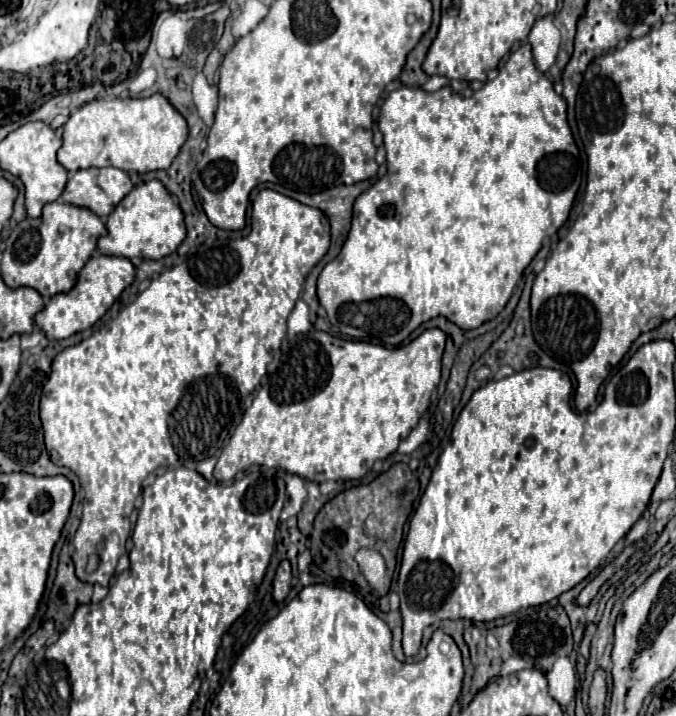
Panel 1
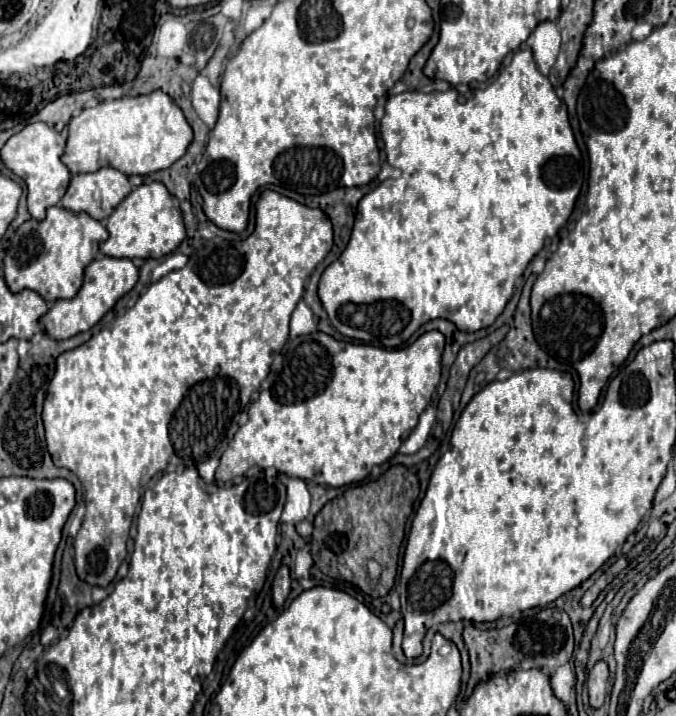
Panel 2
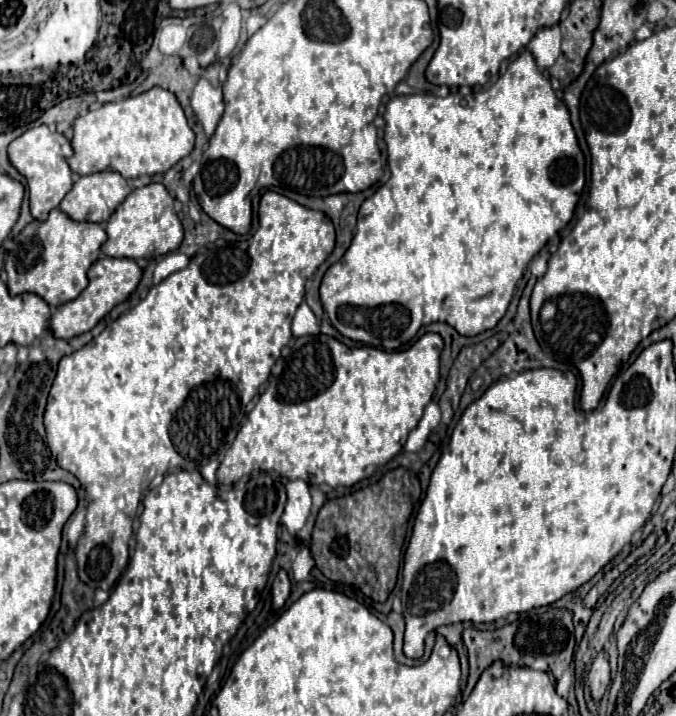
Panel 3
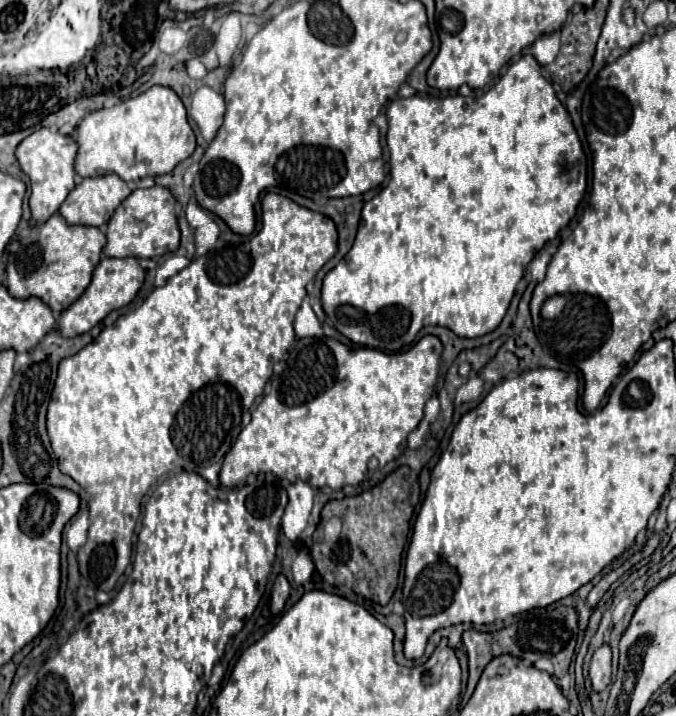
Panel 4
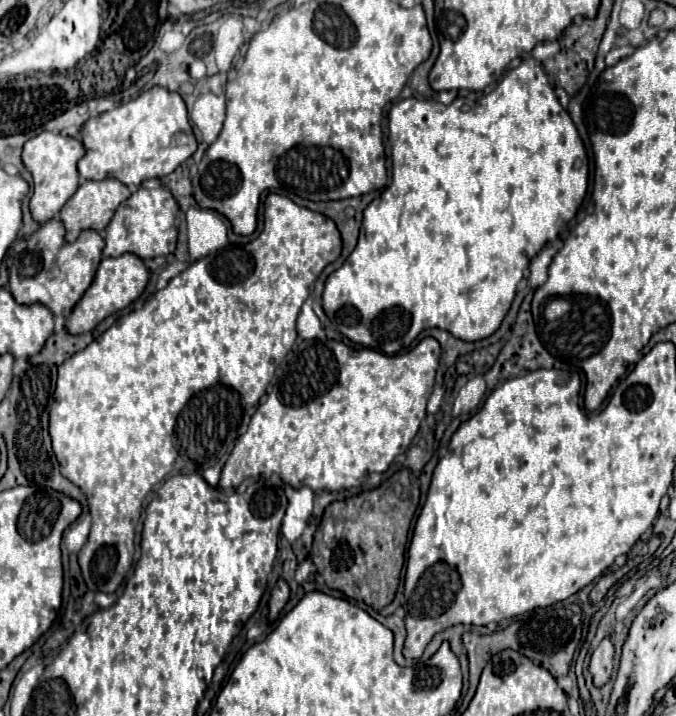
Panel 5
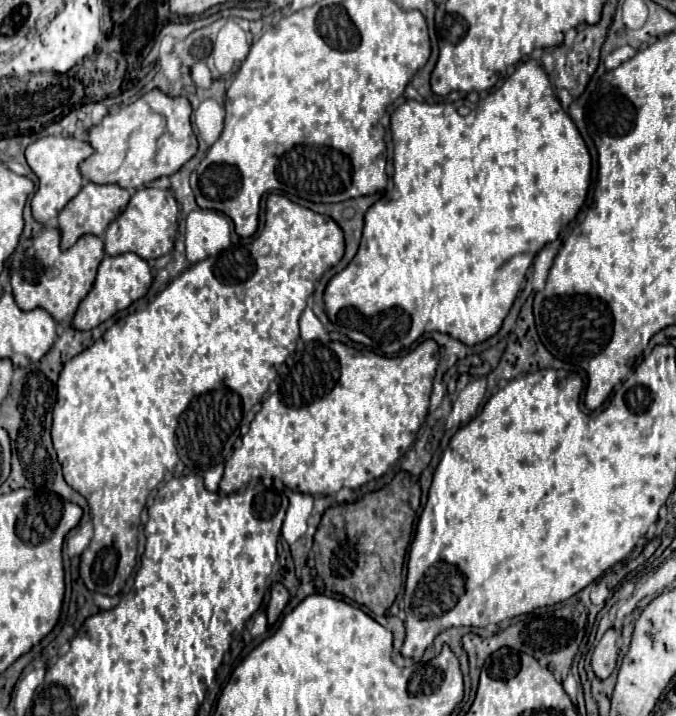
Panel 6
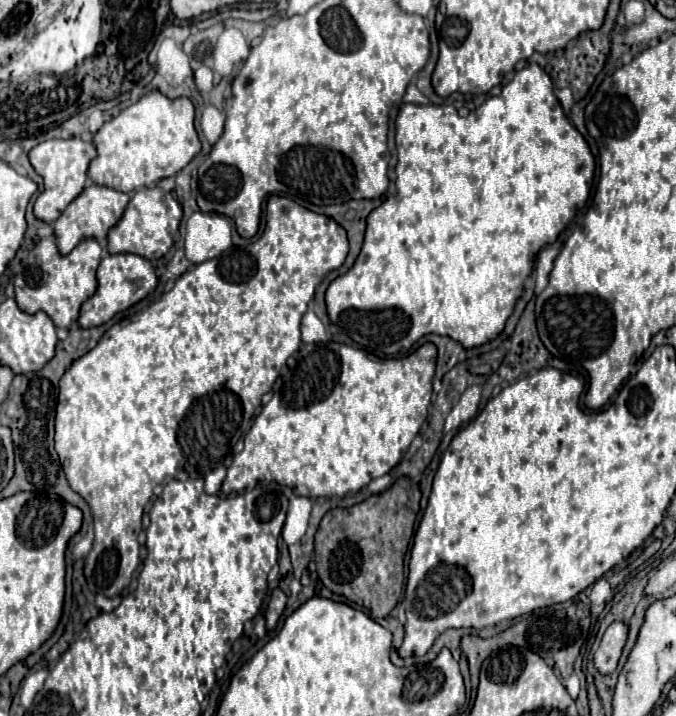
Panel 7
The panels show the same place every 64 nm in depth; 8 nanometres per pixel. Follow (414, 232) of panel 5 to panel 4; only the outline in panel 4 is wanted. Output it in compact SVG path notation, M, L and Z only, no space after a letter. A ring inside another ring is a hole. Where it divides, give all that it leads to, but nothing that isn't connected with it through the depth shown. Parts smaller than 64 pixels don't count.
M530 54L510 64L506 74L486 94L476 98L472 108L466 108L465 98L460 94L448 98L410 96L410 98L392 100L386 110L386 116L388 116L386 140L390 148L390 182L386 188L380 190L378 196L374 196L364 204L354 246L344 258L346 266L336 266L326 274L322 286L322 308L330 318L330 322L334 324L334 328L340 334L344 334L348 340L382 352L398 352L410 346L416 334L424 326L444 326L462 338L484 336L500 326L514 296L516 284L522 280L528 262L548 240L556 238L558 232L574 218L576 208L586 192L588 164L578 134L572 126L572 120L566 108L562 106L562 102L556 98L552 84L540 74L540 64Z

